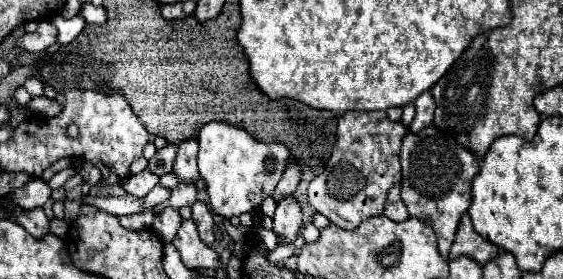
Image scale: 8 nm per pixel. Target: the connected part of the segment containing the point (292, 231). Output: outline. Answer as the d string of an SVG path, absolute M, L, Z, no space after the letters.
M284 196L274 212L274 232L282 242L294 242L302 228L302 210L296 196Z

